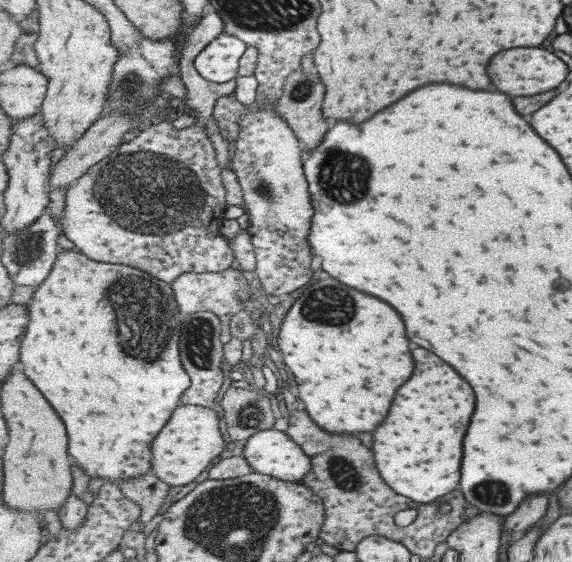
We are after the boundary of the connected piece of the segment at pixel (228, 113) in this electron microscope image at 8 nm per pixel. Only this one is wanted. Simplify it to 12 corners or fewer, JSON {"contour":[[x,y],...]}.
{"contour":[[236,92],[222,96],[214,117],[221,136],[236,140],[252,107]]}

